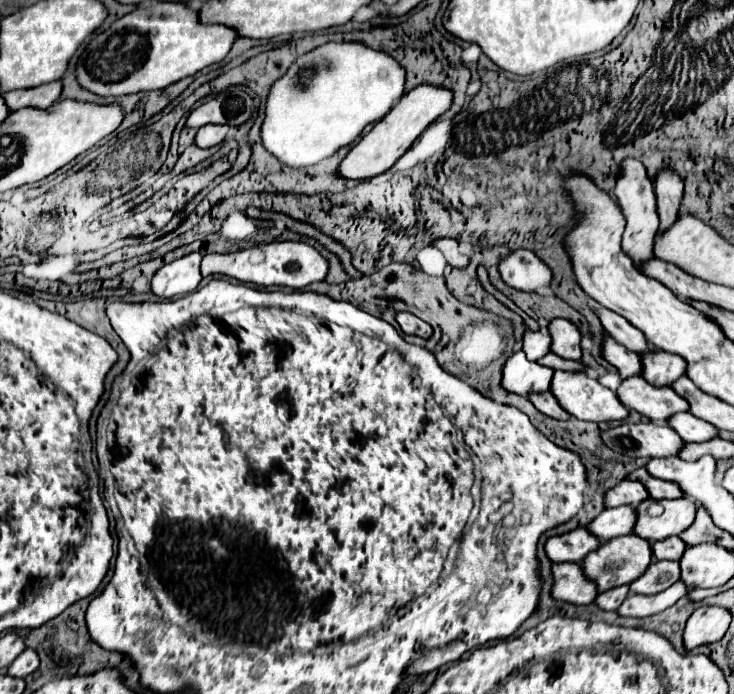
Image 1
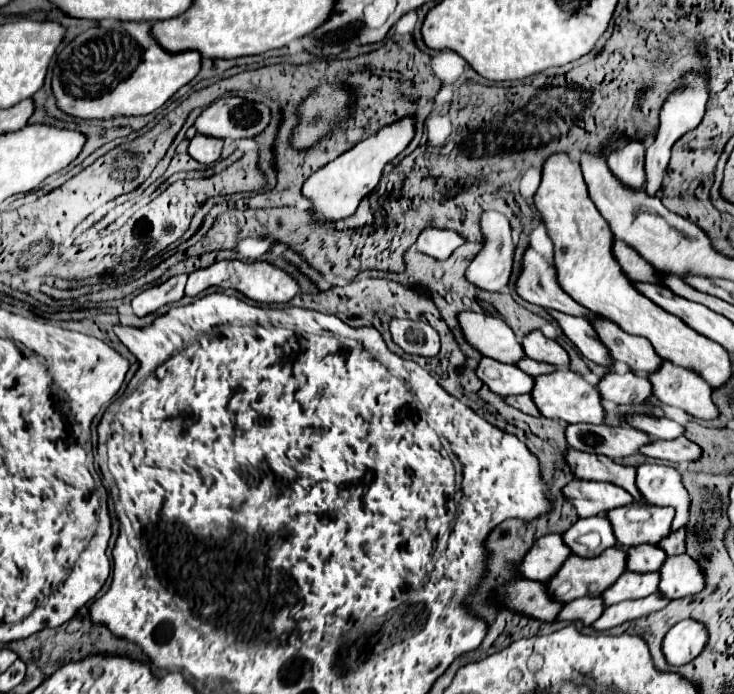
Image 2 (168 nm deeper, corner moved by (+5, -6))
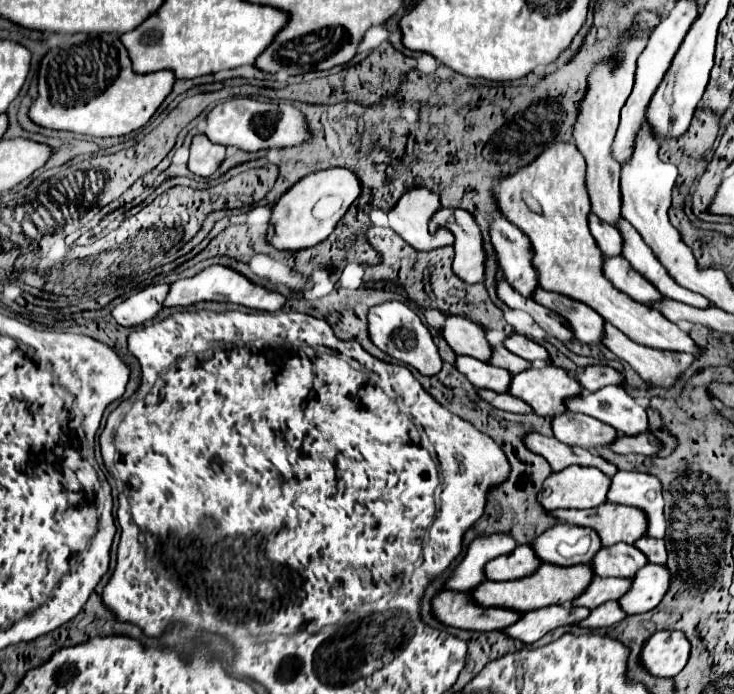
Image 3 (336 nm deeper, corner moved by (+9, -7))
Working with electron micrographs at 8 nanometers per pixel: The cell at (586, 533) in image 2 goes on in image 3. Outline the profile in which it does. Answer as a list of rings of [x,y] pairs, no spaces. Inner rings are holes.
[[[557,523],[555,527],[549,527],[529,545],[535,555],[543,559],[543,563],[559,567],[589,563],[601,549],[601,541],[593,529],[575,527],[569,523]]]

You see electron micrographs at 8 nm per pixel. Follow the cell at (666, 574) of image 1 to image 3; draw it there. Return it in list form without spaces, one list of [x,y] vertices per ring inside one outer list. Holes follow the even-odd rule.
[[[593,577],[589,587],[573,599],[571,605],[575,607],[587,607],[587,609],[595,609],[599,605],[603,605],[605,601],[611,599],[619,599],[631,585],[631,579],[615,579],[615,577]]]

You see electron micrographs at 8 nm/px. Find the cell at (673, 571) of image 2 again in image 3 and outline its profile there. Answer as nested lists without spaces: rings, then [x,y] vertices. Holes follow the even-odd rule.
[[[645,565],[637,571],[631,583],[631,591],[619,597],[619,607],[627,615],[647,613],[659,605],[663,595],[669,589],[671,573],[667,567],[661,565]]]

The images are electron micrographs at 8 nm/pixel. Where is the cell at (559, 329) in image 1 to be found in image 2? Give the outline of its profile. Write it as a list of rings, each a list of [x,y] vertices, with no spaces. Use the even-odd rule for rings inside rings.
[[[539,330],[527,334],[521,344],[523,344],[525,354],[537,362],[547,362],[547,364],[555,364],[555,366],[569,366],[569,356],[561,348],[561,344],[543,336],[543,332],[539,332]]]

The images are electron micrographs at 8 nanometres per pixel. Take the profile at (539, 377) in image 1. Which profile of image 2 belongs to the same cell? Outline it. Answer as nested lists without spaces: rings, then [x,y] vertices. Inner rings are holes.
[[[481,358],[477,366],[477,376],[499,396],[507,398],[513,394],[529,394],[535,386],[535,380],[529,374],[523,374],[513,364],[503,364],[493,358]]]

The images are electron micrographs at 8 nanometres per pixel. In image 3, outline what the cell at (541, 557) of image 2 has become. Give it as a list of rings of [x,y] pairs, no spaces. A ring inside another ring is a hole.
[[[519,545],[515,547],[515,551],[491,559],[485,567],[485,577],[489,581],[513,581],[527,577],[539,565],[541,561],[535,559],[533,549],[529,545]]]

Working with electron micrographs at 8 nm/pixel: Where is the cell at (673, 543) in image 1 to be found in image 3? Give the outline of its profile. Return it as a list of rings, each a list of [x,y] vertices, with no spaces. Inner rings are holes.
[[[615,543],[611,547],[601,547],[589,565],[593,569],[593,575],[597,577],[631,579],[643,565],[647,565],[647,559],[637,547],[627,543]]]

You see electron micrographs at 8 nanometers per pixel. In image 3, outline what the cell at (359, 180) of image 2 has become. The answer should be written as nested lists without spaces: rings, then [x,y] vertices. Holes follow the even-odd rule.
[[[325,169],[299,179],[289,187],[281,199],[271,209],[267,243],[275,245],[279,251],[299,251],[321,243],[337,225],[337,221],[347,213],[349,205],[359,197],[361,183],[349,169]]]

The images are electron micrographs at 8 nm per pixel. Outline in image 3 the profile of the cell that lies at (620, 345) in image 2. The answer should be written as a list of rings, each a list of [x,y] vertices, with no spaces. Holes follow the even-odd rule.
[[[535,287],[535,297],[537,303],[543,307],[559,313],[565,321],[567,327],[573,331],[573,335],[583,341],[583,343],[601,343],[603,337],[603,317],[597,315],[589,305],[579,303],[575,299],[569,299],[559,293],[549,293],[543,291],[541,287]]]

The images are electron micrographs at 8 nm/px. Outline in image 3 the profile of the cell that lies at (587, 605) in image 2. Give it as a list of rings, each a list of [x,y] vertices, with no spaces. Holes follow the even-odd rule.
[[[551,605],[551,607],[541,607],[535,611],[527,611],[521,615],[521,619],[509,627],[503,629],[503,633],[511,639],[519,639],[523,643],[535,643],[539,641],[545,633],[561,627],[561,625],[573,625],[587,617],[589,611],[583,607],[573,607],[573,605]]]

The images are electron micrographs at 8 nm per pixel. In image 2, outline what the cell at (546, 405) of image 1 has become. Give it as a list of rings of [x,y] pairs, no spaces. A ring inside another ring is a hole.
[[[521,394],[521,396],[509,396],[505,398],[505,402],[525,414],[531,414],[531,416],[541,416],[535,402],[531,402],[531,394]]]

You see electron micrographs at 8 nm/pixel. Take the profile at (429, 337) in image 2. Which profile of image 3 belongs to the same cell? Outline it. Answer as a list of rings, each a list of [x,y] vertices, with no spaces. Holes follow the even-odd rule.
[[[387,301],[383,305],[375,305],[367,313],[367,331],[369,339],[375,347],[389,353],[397,361],[417,369],[421,375],[437,375],[441,371],[441,357],[437,353],[437,347],[431,339],[429,329],[421,323],[417,313],[403,305],[401,301]]]

